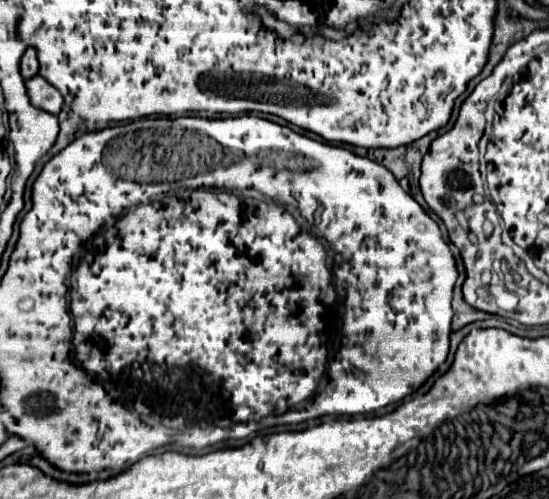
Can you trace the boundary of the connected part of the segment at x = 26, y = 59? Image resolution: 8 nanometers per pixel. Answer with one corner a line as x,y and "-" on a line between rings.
27,48
23,58
21,58
21,76
25,80
29,80
31,76
35,76
39,70
39,62
37,62
37,50
35,48

